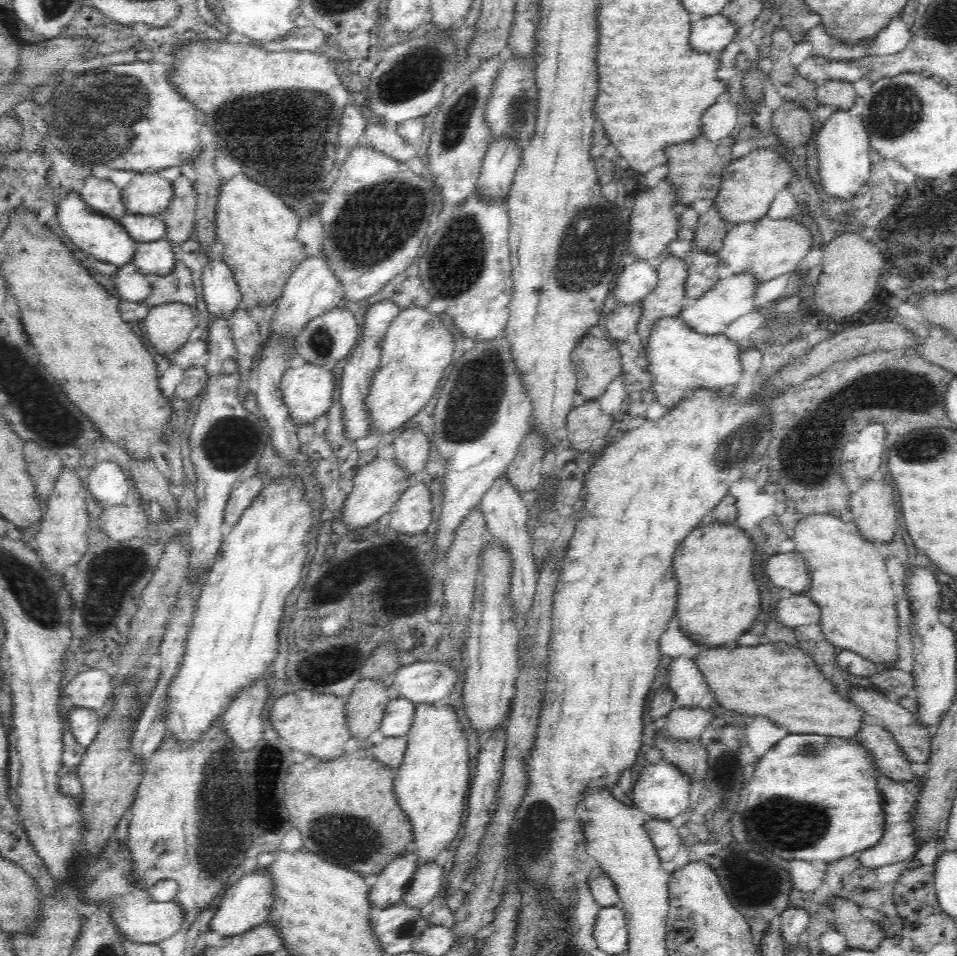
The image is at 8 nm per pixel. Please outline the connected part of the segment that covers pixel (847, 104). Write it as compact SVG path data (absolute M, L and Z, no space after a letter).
M826 81L819 83L815 99L818 106L830 106L834 111L849 111L856 100L856 93L850 82Z

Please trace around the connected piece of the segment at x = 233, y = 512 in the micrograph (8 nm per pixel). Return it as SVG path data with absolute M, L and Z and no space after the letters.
M250 475L241 479L230 493L230 499L225 503L225 512L223 516L223 524L232 530L244 511L252 504L252 501L258 498L258 494L262 492L262 479Z

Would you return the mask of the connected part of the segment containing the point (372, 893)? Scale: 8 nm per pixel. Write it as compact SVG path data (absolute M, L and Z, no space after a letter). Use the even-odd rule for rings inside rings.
M407 849L402 857L398 857L394 862L390 862L386 868L376 875L375 882L372 885L368 885L368 901L371 903L371 909L386 910L386 908L401 903L416 870L416 857L410 849Z

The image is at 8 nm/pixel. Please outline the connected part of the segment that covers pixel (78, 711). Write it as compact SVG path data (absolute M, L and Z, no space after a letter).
M73 706L68 710L68 728L76 743L82 748L88 748L96 738L100 717L96 710Z

